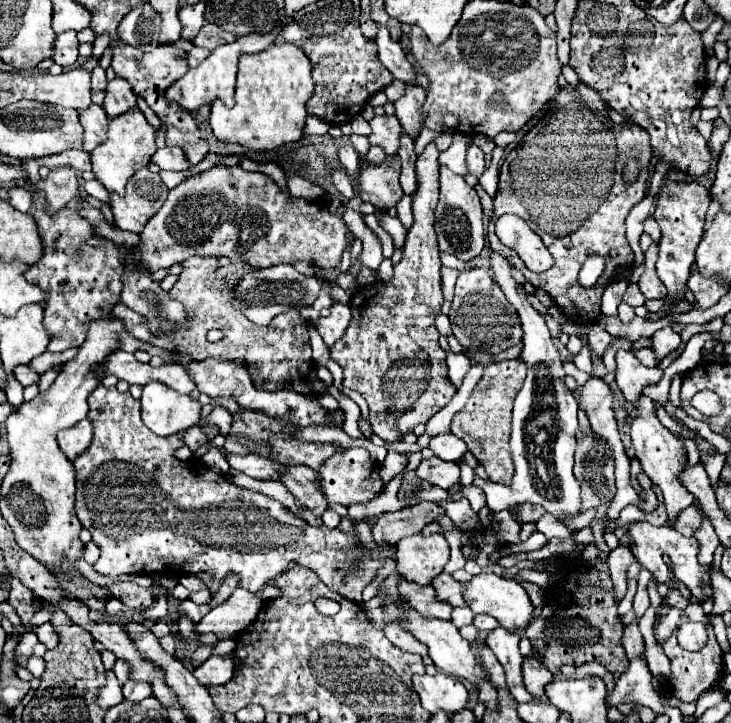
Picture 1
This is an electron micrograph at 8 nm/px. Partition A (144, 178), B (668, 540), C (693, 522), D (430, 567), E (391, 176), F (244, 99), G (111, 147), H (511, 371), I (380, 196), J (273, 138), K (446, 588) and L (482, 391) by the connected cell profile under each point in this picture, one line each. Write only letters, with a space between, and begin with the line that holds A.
A
B
C
D
E I
F J
G
H L
K

